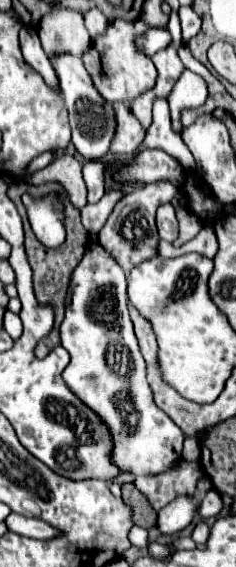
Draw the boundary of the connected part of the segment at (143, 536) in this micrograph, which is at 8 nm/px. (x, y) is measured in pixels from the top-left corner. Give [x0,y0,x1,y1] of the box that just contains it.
[128,527,148,549]

